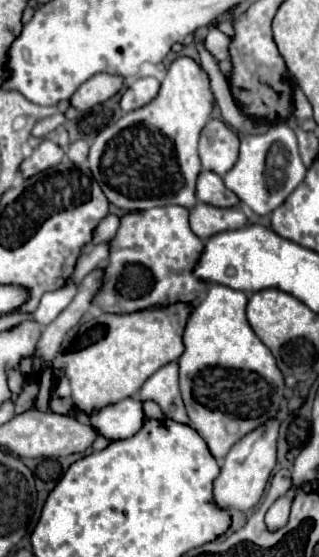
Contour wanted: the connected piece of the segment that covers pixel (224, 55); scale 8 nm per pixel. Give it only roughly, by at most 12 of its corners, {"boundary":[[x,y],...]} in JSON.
{"boundary":[[219,28],[209,30],[205,50],[217,58],[221,74],[229,82],[233,62],[229,58],[229,36]]}

